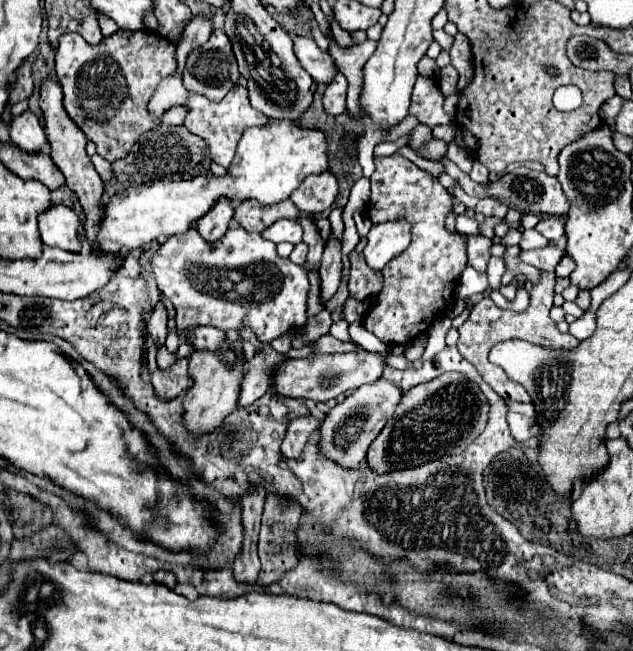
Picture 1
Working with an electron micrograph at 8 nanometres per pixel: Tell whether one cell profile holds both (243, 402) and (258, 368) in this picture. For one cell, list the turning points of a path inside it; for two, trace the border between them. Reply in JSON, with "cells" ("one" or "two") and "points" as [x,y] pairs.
{"cells":"one","points":[[249,385]]}

